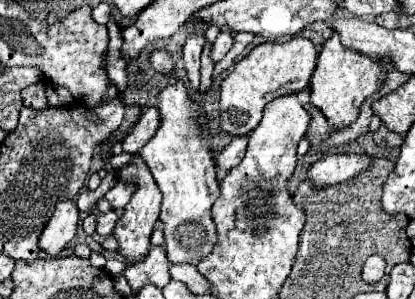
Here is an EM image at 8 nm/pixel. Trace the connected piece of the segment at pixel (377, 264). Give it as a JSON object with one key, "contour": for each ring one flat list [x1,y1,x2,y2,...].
{"contour":[[375,254,375,256,369,256,363,264,363,280,367,282,379,282,381,276,385,274,385,260]]}

